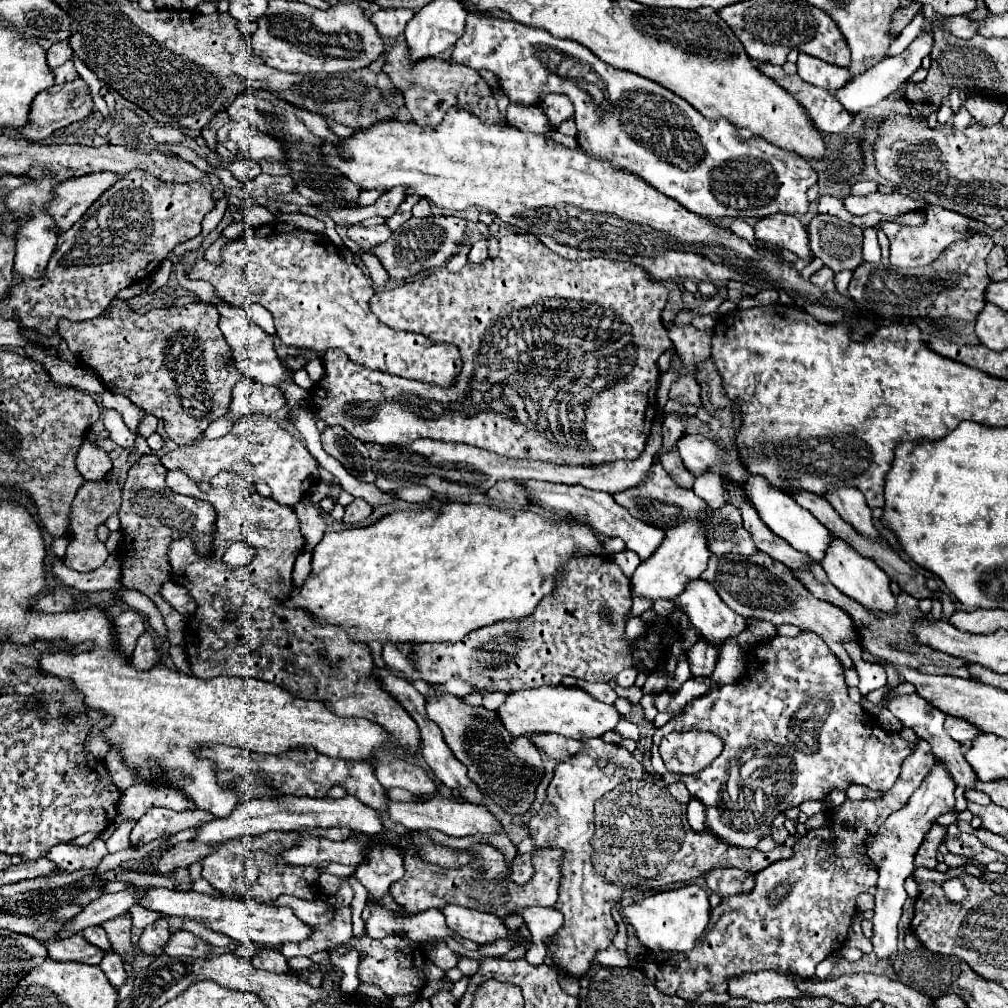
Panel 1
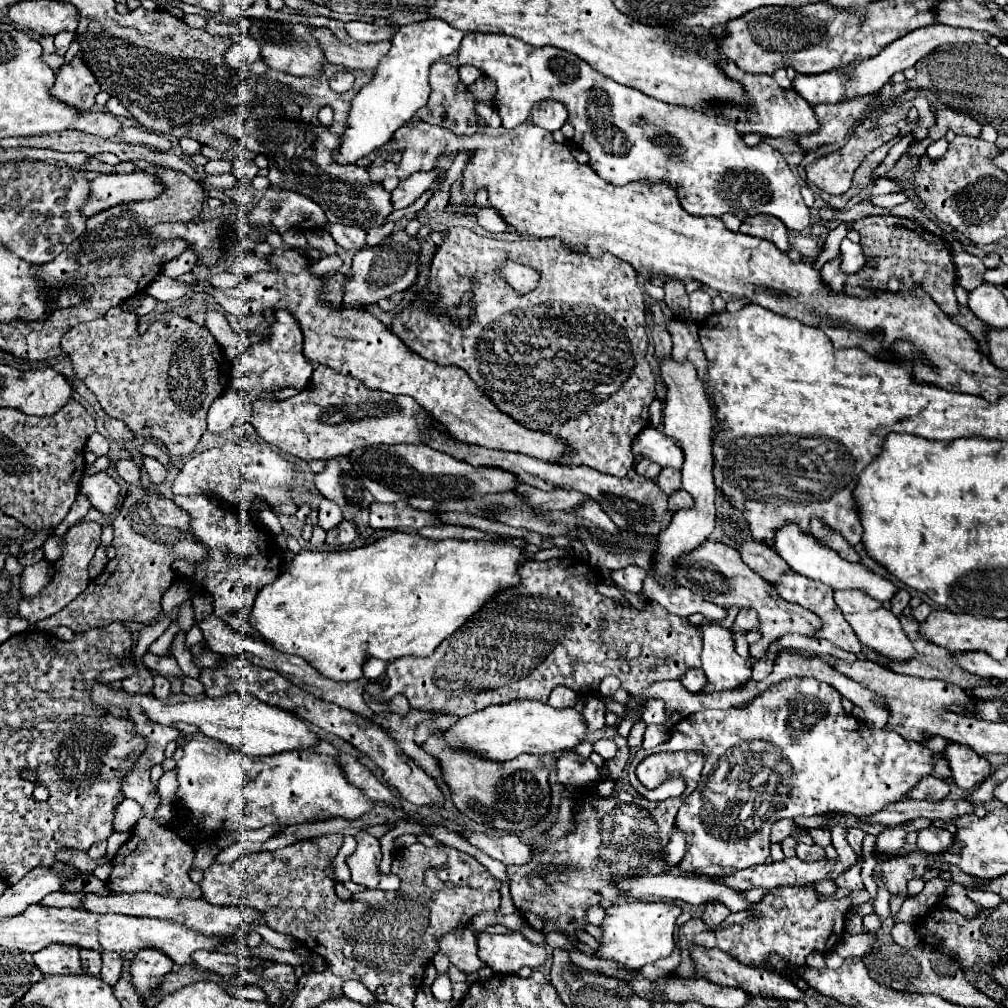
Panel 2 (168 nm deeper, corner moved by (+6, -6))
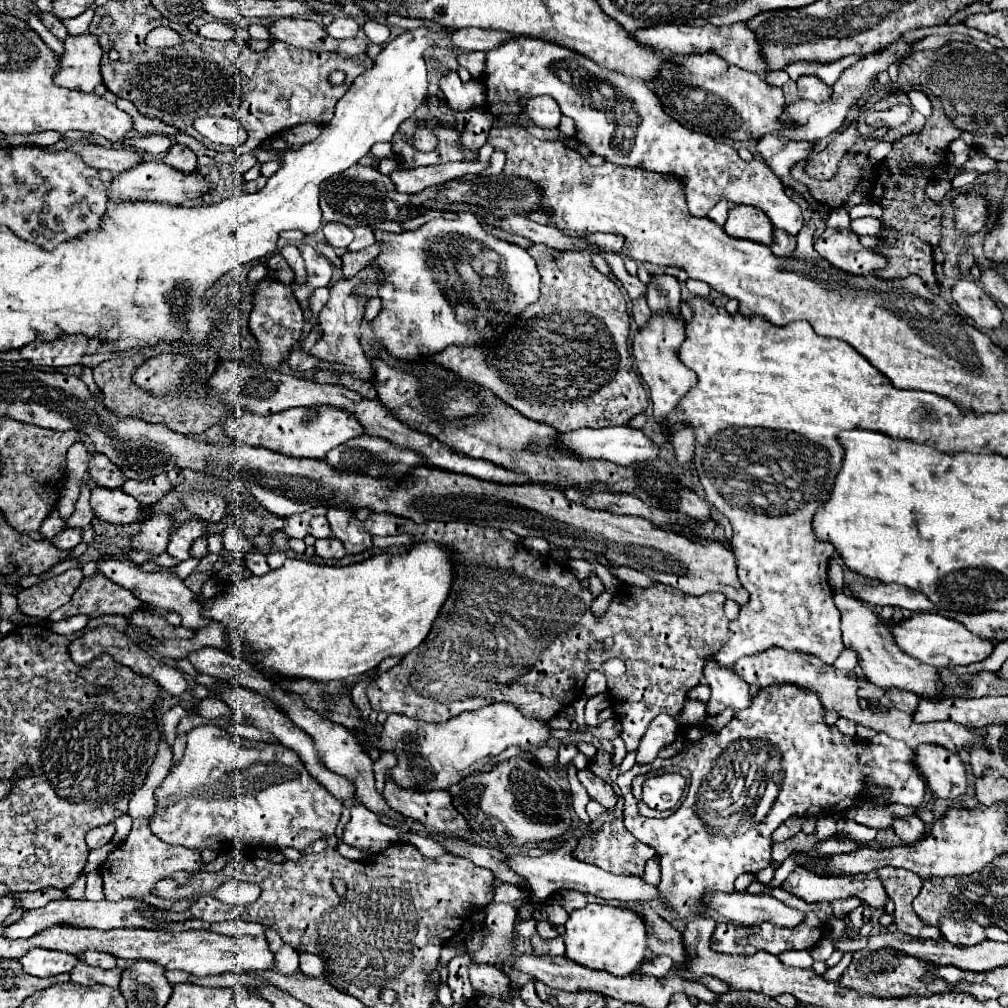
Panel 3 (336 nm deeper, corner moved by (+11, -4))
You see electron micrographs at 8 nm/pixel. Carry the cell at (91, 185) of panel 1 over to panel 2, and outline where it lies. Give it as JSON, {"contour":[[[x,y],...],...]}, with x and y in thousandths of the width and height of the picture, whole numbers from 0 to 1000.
{"contour":[[[110,172],[90,180],[90,195],[82,203],[82,213],[90,215],[98,209],[110,207],[120,201],[154,197],[164,189],[160,178],[152,172]]]}

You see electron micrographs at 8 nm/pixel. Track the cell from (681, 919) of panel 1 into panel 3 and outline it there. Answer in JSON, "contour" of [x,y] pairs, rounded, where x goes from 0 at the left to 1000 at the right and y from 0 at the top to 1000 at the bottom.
{"contour":[[[585,896],[579,902],[567,904],[560,920],[562,949],[579,959],[599,961],[609,967],[621,967],[629,965],[633,957],[641,951],[643,945],[641,916],[637,908],[629,906],[627,902],[615,902],[603,896]]]}

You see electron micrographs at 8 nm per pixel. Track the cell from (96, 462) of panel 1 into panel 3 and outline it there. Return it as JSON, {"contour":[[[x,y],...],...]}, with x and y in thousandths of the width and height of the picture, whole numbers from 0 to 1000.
{"contour":[[[91,483],[89,503],[93,511],[107,519],[131,519],[139,515],[139,503],[133,493],[123,489],[121,485],[105,485],[105,483]]]}

